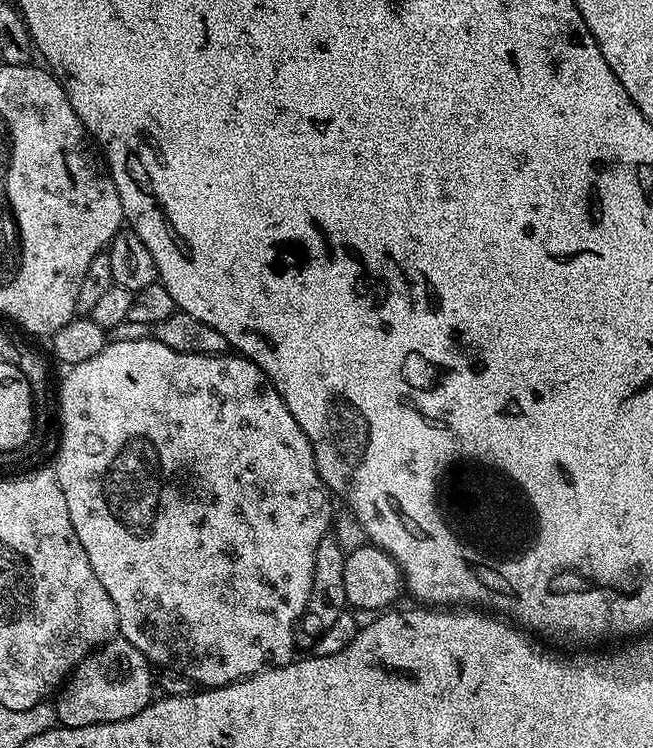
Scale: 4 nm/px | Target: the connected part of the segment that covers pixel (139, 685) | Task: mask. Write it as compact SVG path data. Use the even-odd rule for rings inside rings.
M117 638L101 644L99 648L88 653L86 659L68 674L62 687L55 693L54 705L56 719L63 727L77 728L78 726L94 726L102 722L122 722L122 718L134 718L138 710L151 704L153 665L134 647L129 640Z

